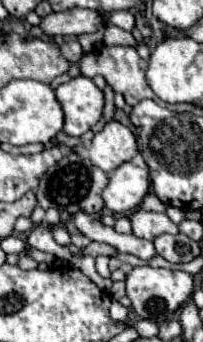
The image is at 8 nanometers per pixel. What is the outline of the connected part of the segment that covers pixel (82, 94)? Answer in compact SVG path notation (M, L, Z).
M77 75L71 81L59 85L55 93L65 111L63 131L67 135L81 137L103 117L103 91L89 77Z

